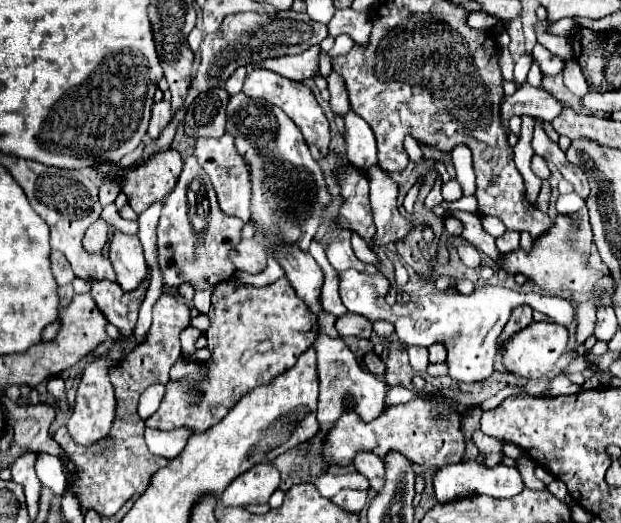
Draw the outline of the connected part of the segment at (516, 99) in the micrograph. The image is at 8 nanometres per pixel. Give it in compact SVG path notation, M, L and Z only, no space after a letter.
M530 84L518 88L512 96L502 96L502 122L506 124L512 116L534 116L544 120L554 120L554 116L560 114L564 108L562 102L558 102L550 92L542 88L534 88Z

